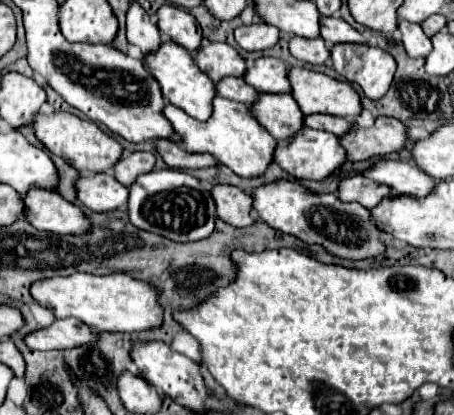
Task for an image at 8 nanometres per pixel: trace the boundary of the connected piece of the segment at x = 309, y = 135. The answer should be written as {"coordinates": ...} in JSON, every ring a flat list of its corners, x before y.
{"coordinates":[[302,127,290,139,280,139,278,147,274,149,274,161,292,177,298,179,324,179,334,169,338,169,346,161,344,149,338,145,338,137,330,135,328,131,316,131]]}

